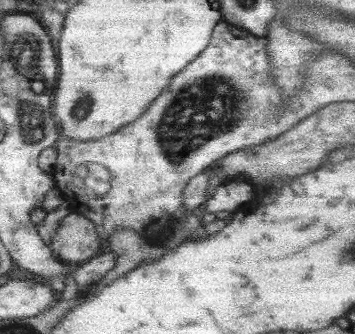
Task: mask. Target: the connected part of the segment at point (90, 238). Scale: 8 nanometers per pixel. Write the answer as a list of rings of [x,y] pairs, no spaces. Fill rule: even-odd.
[[[71,211],[61,222],[51,247],[65,262],[80,264],[101,253],[105,240],[96,231],[96,225],[82,214]]]

